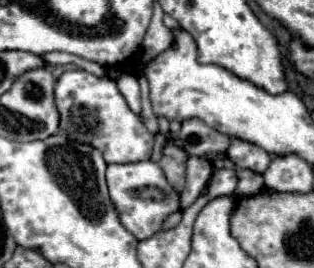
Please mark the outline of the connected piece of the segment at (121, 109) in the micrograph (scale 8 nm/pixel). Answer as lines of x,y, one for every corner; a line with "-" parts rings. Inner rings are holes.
83,69
65,71
55,85
55,105
59,111
59,129
77,143
99,149
107,163
135,163
151,159
153,133
147,131
141,117
135,115
111,77
95,77

